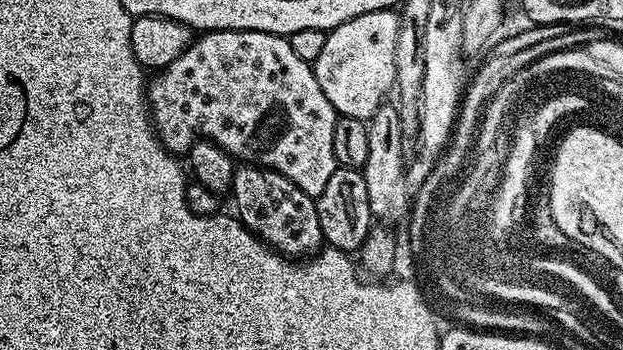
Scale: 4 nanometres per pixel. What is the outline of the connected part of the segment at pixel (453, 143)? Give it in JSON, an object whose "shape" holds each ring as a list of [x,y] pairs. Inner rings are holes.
{"shape":[[[566,23],[532,25],[526,27],[526,32],[521,32],[518,36],[509,36],[506,40],[498,39],[484,53],[483,58],[485,58],[485,61],[474,72],[472,69],[465,85],[465,91],[461,94],[461,104],[457,108],[457,117],[453,123],[449,140],[446,142],[443,151],[441,151],[441,155],[432,161],[433,169],[426,174],[425,181],[421,184],[421,194],[424,197],[440,196],[445,188],[443,187],[444,184],[451,183],[453,179],[456,181],[466,171],[473,155],[473,147],[475,146],[477,135],[480,132],[485,108],[495,98],[495,94],[499,93],[500,87],[511,76],[518,74],[531,62],[535,62],[539,58],[551,55],[553,52],[584,49],[586,44],[595,39],[595,32],[592,32],[589,28],[592,27],[574,26]]]}

